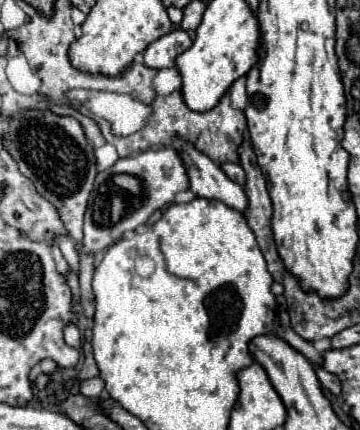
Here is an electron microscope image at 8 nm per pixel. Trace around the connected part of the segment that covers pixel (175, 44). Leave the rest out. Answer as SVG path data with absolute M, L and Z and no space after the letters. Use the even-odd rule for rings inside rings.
M175 29L167 35L163 35L161 39L153 41L145 53L145 65L151 69L165 69L165 67L173 67L177 55L181 55L185 49L189 49L189 45L193 43L191 35L183 29Z

